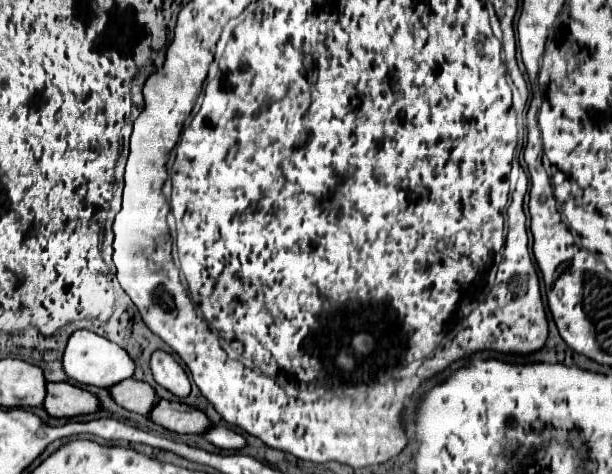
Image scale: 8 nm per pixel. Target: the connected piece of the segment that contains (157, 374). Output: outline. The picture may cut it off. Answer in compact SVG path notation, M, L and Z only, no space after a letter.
M155 352L151 356L151 372L153 378L159 386L163 386L165 390L169 390L171 394L175 394L177 398L187 398L191 392L191 384L187 374L183 372L183 368L173 360L171 354L167 352Z

